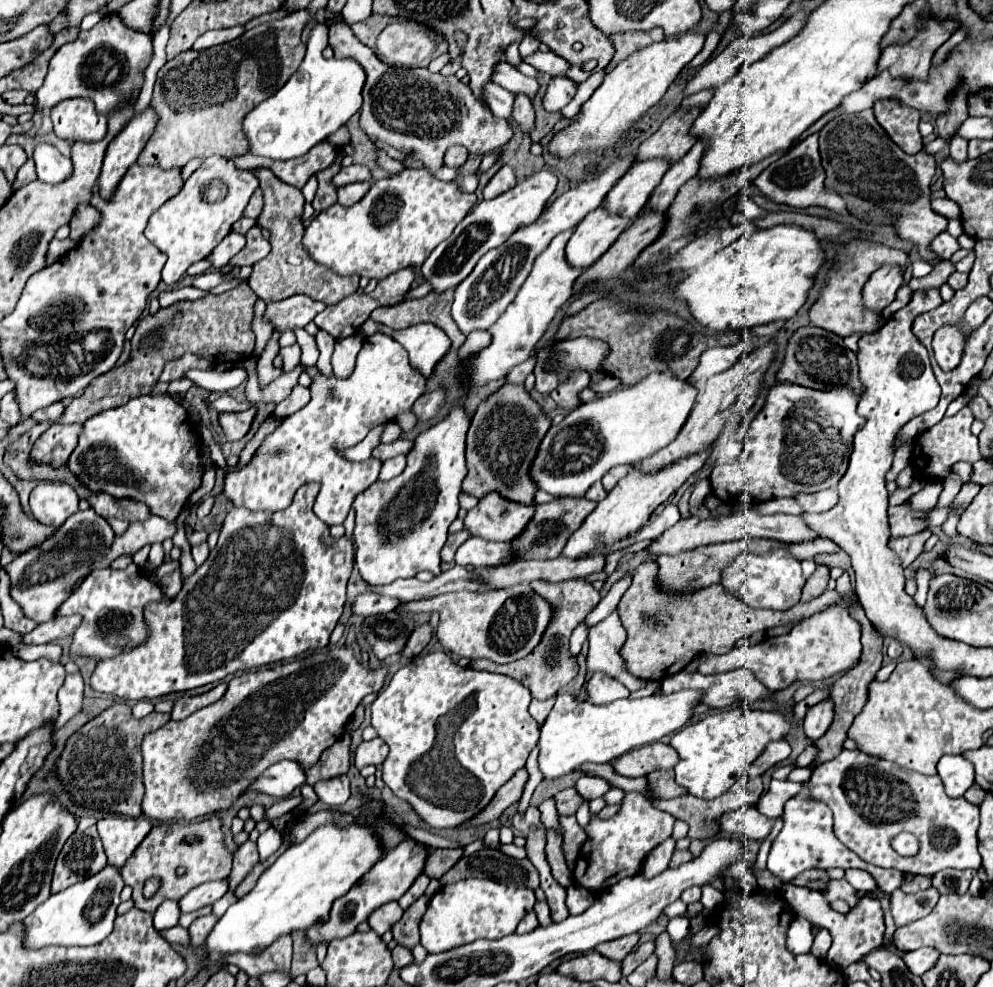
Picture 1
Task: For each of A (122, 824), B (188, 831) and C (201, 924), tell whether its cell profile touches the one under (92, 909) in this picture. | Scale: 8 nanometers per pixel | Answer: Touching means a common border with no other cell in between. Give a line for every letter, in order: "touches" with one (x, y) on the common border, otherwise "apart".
A: touches (113, 865)
B: touches (122, 876)
C: apart

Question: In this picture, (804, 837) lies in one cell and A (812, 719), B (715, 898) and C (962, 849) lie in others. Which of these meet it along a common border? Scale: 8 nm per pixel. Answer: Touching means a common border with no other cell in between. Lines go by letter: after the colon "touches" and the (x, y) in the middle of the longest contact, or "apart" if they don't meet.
A: apart
B: apart
C: touches (842, 842)

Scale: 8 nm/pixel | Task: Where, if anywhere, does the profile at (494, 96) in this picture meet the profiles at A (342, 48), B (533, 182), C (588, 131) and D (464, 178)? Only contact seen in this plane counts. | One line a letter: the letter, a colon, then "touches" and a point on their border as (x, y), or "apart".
A: touches (492, 112)
B: apart
C: apart
D: apart

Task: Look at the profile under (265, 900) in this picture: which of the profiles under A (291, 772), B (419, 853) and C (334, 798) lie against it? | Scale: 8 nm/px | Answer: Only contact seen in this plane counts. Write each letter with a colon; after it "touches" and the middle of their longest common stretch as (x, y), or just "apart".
A: apart
B: touches (345, 894)
C: apart

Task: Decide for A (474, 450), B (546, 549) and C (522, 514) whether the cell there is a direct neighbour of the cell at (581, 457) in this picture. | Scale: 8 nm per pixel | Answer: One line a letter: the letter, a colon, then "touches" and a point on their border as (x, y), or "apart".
A: touches (537, 456)
B: touches (571, 496)
C: apart

